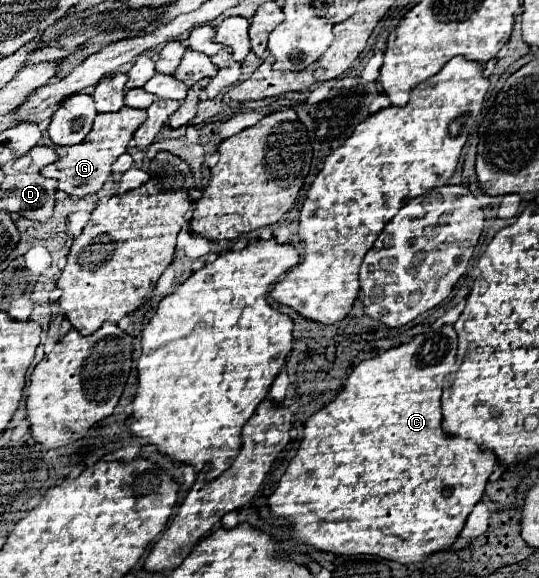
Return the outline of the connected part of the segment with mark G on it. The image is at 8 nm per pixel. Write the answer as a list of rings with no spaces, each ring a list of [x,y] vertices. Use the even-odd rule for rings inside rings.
[[[123,107],[117,113],[97,113],[95,125],[91,133],[87,133],[85,141],[65,147],[63,153],[59,153],[59,159],[43,169],[43,177],[55,177],[59,181],[59,189],[65,191],[67,195],[75,197],[85,197],[97,193],[103,183],[111,175],[111,163],[127,151],[127,143],[131,141],[135,129],[147,119],[145,109],[133,109],[133,107]]]

